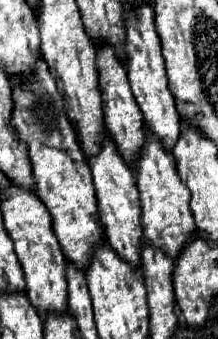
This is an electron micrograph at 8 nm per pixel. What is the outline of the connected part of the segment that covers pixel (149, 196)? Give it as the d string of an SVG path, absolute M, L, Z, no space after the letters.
M147 130L145 142L137 154L135 174L141 194L141 224L145 240L161 248L169 258L177 258L181 246L185 246L185 242L197 230L189 210L191 194L187 194L187 186L183 186L183 182L179 182L179 176L175 174L175 160L171 158L171 152L151 130Z

